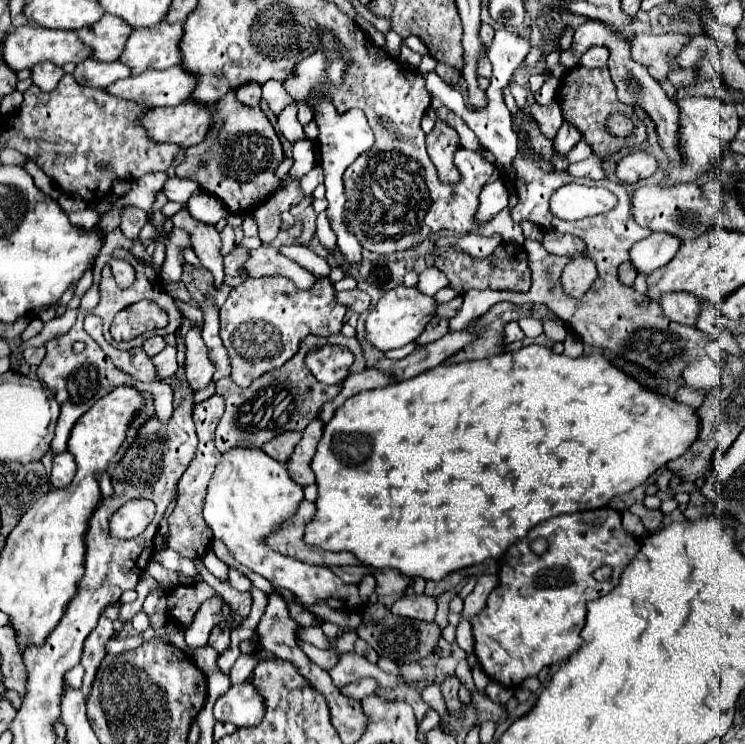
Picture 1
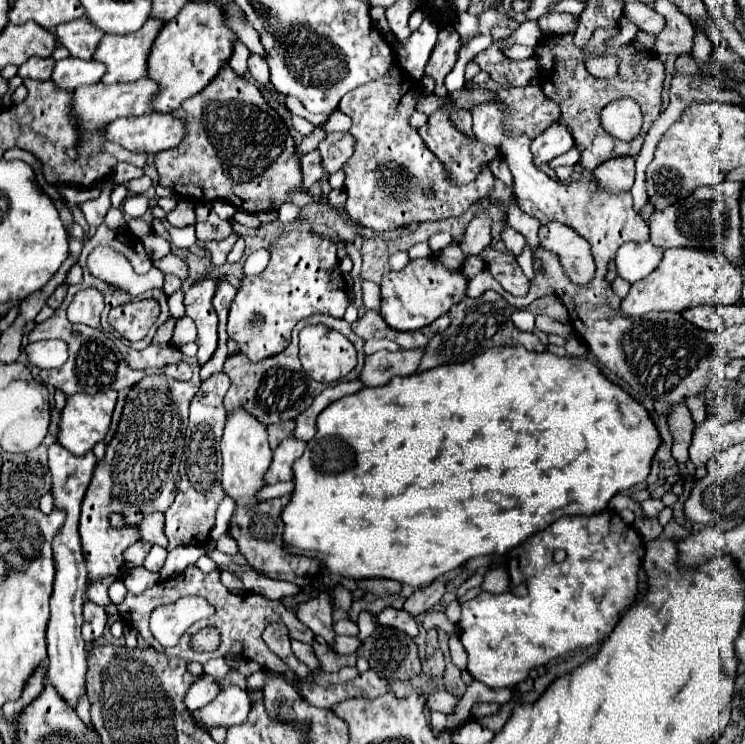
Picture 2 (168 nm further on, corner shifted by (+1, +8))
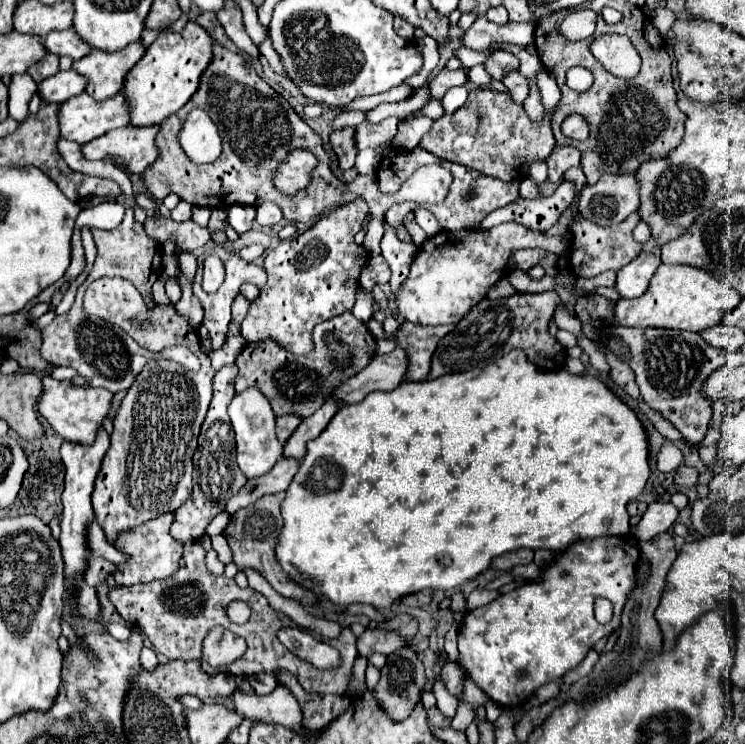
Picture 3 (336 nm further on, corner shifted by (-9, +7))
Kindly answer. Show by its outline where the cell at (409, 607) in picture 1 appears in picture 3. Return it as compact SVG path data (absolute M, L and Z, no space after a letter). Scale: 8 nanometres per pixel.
M366 629L360 637L358 637L358 657L368 659L374 653L382 653L382 655L390 655L396 649L404 647L406 643L402 643L402 639L398 639L398 635L394 631L386 633L382 629Z

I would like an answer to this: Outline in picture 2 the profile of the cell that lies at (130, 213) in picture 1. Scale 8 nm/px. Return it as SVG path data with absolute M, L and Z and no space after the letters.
M134 218L134 220L130 220L130 222L128 222L128 228L130 228L132 234L138 236L138 238L144 238L144 236L148 236L148 234L152 232L152 226L150 226L148 222L144 222L142 218Z

